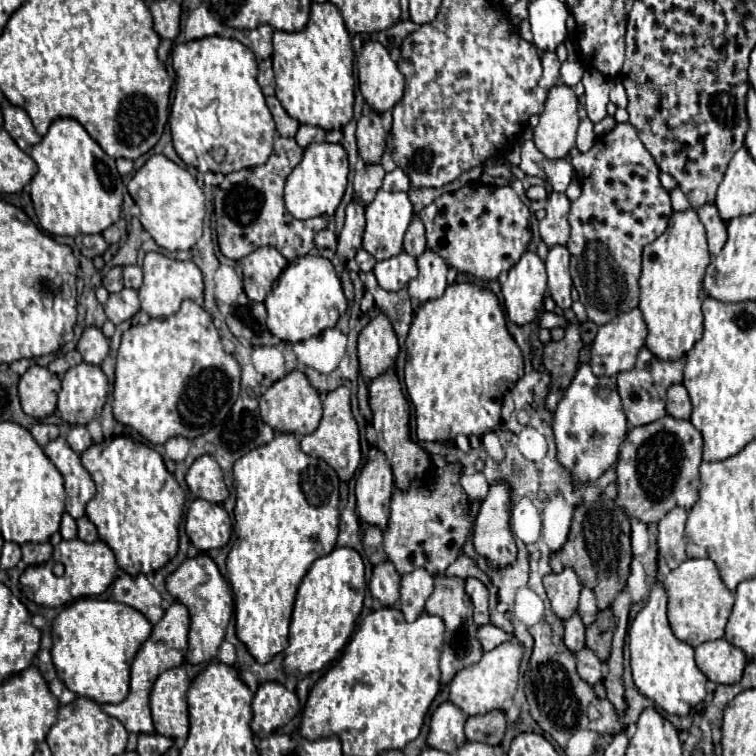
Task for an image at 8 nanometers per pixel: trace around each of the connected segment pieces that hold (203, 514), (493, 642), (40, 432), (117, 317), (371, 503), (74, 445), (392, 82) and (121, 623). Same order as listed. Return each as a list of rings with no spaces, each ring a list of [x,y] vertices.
[[[195,499],[187,511],[185,531],[199,551],[219,549],[229,543],[231,519],[221,505]]]
[[[487,623],[487,625],[479,627],[477,639],[479,639],[479,643],[483,645],[483,651],[491,651],[491,649],[495,649],[497,645],[509,641],[509,635],[507,635],[503,629],[499,629],[499,627]]]
[[[35,423],[35,425],[31,427],[31,435],[33,435],[33,439],[35,439],[41,447],[45,447],[49,441],[57,439],[61,433],[59,433],[59,427],[57,427],[57,425],[49,425],[49,423]]]
[[[123,289],[119,293],[109,295],[103,307],[107,317],[117,325],[117,323],[129,321],[139,311],[139,295],[135,289]]]
[[[377,453],[361,469],[361,475],[357,477],[357,483],[355,483],[357,515],[361,523],[375,525],[381,531],[387,527],[393,489],[395,489],[395,483],[393,483],[391,467],[385,455]]]
[[[73,425],[69,431],[67,431],[67,443],[69,443],[69,447],[75,451],[75,453],[83,453],[87,447],[91,447],[93,445],[93,441],[91,441],[91,435],[89,435],[89,431],[83,427],[83,425]]]
[[[369,41],[363,45],[357,71],[359,91],[375,113],[383,115],[401,101],[405,79],[381,43]]]
[[[79,599],[63,609],[51,627],[53,647],[51,657],[57,669],[57,677],[63,685],[79,697],[93,699],[95,703],[121,703],[129,693],[129,667],[141,643],[151,635],[151,623],[145,619],[143,613],[135,611],[117,601],[101,601],[101,599]]]

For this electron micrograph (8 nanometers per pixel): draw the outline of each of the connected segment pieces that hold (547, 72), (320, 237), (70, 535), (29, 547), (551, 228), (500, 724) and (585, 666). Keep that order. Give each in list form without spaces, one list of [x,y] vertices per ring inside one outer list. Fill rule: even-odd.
[[[543,53],[541,57],[541,63],[543,63],[543,75],[539,79],[539,87],[541,89],[551,89],[559,83],[559,77],[561,77],[561,63],[557,59],[555,53]]]
[[[323,229],[315,235],[315,247],[317,249],[335,249],[335,245],[337,245],[337,237],[333,231]]]
[[[63,513],[63,519],[61,519],[61,535],[63,535],[63,539],[75,539],[77,537],[75,519],[67,513]]]
[[[25,543],[21,547],[21,551],[23,551],[25,565],[39,565],[39,563],[45,563],[47,559],[51,559],[53,547],[51,547],[51,543]]]
[[[551,193],[547,197],[547,217],[539,221],[539,231],[543,243],[551,249],[555,245],[565,245],[569,241],[569,223],[567,223],[567,213],[569,213],[569,199],[565,195],[555,195]]]
[[[491,711],[491,715],[475,715],[465,723],[465,737],[469,743],[499,745],[505,735],[505,715]]]
[[[583,649],[575,657],[577,657],[577,673],[579,673],[579,677],[585,683],[589,683],[591,687],[597,685],[603,679],[603,673],[601,673],[601,661],[595,657],[595,653]]]

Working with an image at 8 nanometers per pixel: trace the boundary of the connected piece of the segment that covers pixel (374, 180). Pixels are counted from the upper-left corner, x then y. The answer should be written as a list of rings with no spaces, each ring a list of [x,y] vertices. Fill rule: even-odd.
[[[359,165],[355,179],[353,179],[355,201],[359,205],[367,207],[373,201],[377,189],[381,187],[383,177],[385,177],[385,171],[381,165]]]

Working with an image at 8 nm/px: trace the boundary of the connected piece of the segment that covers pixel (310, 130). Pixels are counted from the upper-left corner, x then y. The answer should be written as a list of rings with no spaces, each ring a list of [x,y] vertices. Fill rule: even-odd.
[[[301,125],[297,135],[295,135],[295,141],[299,147],[309,147],[311,143],[323,143],[325,141],[325,131],[319,129],[319,127],[311,127],[311,125]]]

